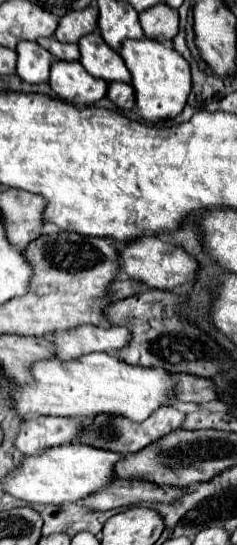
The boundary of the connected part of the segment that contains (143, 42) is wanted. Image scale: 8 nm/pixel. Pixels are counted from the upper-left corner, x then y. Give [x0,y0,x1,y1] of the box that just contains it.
[120,37,192,123]

